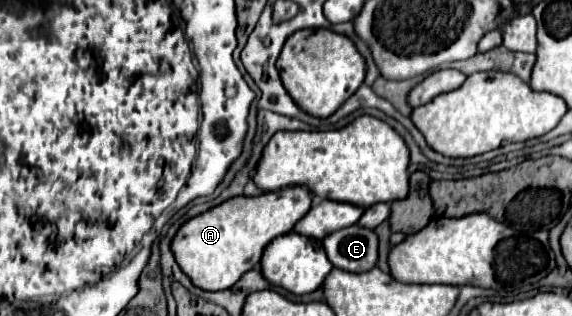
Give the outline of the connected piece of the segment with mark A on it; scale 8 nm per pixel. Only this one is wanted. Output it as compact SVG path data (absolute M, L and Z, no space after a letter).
M285 187L261 193L257 197L231 197L221 205L185 221L171 239L171 251L177 265L203 291L223 291L235 285L235 279L259 265L263 247L271 239L285 235L309 211L311 195L305 187Z

